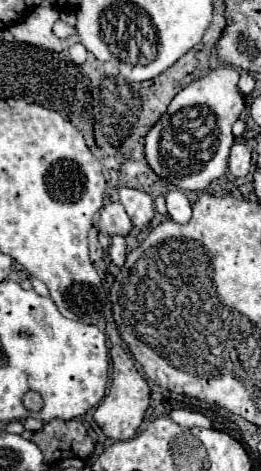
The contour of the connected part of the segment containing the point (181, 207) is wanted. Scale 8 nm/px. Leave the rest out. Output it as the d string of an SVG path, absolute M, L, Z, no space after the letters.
M170 191L166 195L166 209L168 209L170 219L180 225L188 223L192 217L192 205L182 191Z

